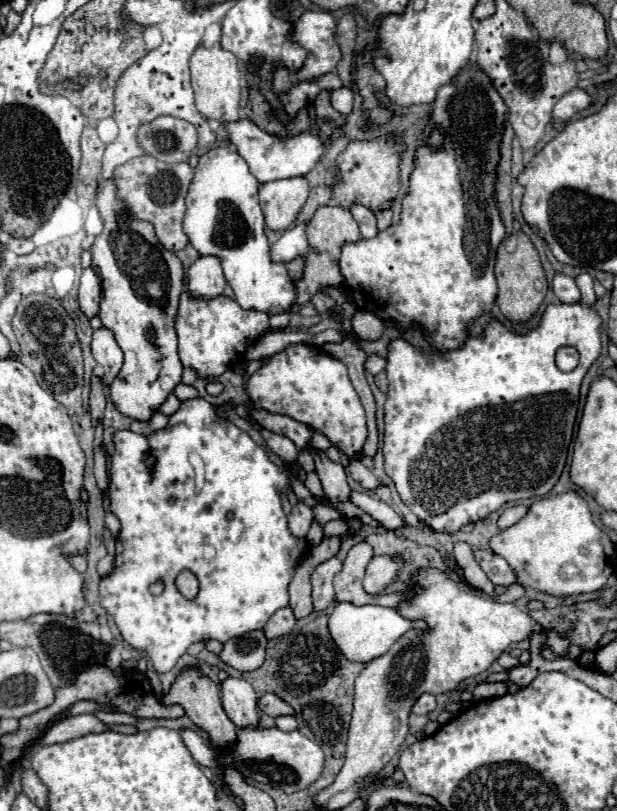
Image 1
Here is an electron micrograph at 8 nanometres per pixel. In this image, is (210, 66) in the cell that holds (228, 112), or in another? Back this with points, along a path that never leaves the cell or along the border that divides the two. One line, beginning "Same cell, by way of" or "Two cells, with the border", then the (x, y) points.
Same cell, by way of (229, 111)

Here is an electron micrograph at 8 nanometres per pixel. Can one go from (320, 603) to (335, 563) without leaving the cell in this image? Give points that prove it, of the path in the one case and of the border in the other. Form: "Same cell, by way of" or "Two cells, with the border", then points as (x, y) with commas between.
Same cell, by way of (328, 583)

